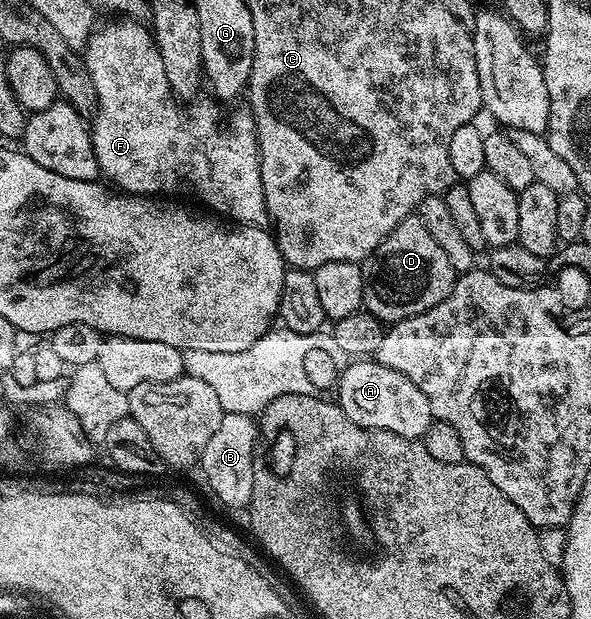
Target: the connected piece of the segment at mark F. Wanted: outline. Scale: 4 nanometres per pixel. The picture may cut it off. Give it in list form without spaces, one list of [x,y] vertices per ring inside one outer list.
[[[119,16],[114,20],[116,22],[107,22],[104,26],[103,23],[96,25],[81,54],[95,89],[95,123],[92,121],[89,129],[100,175],[125,194],[171,196],[175,186],[180,186],[183,190],[192,190],[208,206],[204,206],[208,211],[224,219],[248,226],[266,223],[267,205],[259,171],[259,137],[251,113],[246,109],[237,111],[228,120],[226,130],[219,123],[220,107],[214,101],[195,100],[186,110],[183,107],[186,105],[180,104],[167,86],[165,64],[154,34],[134,17]]]

